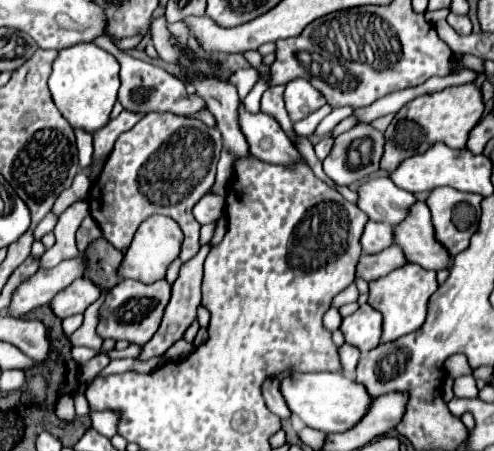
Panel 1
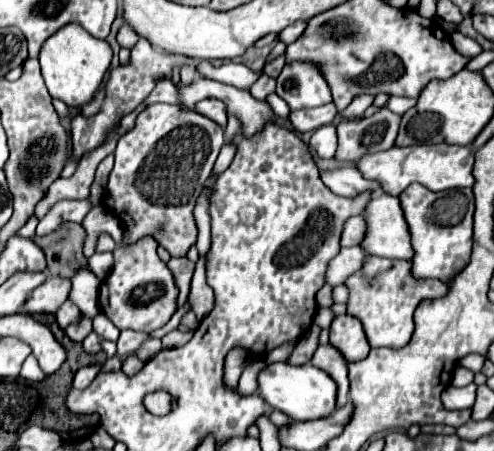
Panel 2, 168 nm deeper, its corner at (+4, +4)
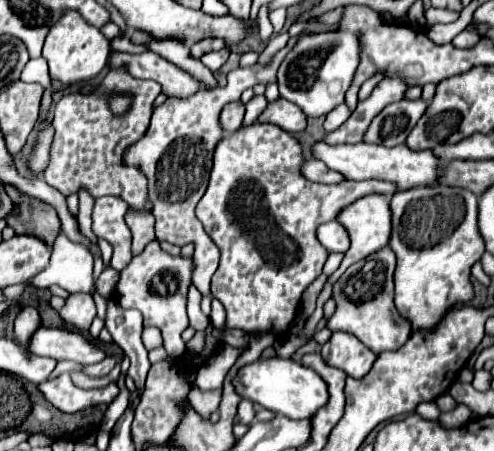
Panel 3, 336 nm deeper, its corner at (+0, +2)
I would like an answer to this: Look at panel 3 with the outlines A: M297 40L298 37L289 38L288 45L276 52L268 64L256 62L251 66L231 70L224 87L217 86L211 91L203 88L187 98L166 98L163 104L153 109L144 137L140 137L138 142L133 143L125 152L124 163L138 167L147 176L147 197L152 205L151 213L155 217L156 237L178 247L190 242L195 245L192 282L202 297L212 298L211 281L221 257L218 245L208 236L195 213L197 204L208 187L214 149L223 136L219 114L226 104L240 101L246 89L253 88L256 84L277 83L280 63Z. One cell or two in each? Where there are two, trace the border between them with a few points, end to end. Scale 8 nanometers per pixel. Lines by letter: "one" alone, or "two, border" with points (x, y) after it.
A: one

